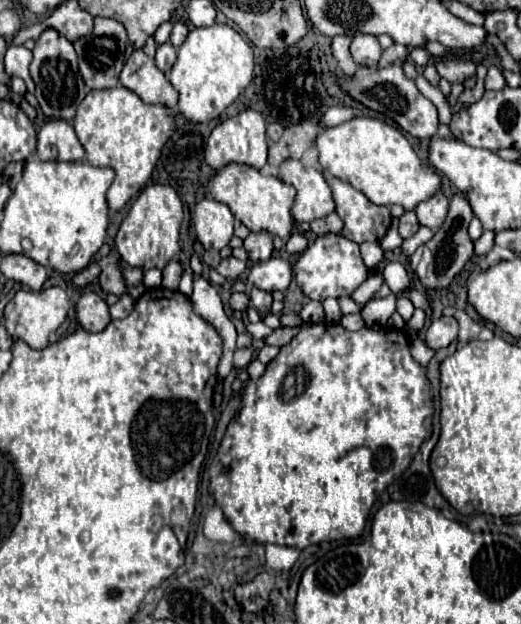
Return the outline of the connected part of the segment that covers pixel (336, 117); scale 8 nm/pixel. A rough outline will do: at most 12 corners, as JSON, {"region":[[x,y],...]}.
{"region":[[330,107],[322,127],[334,127],[354,117],[352,107]]}

